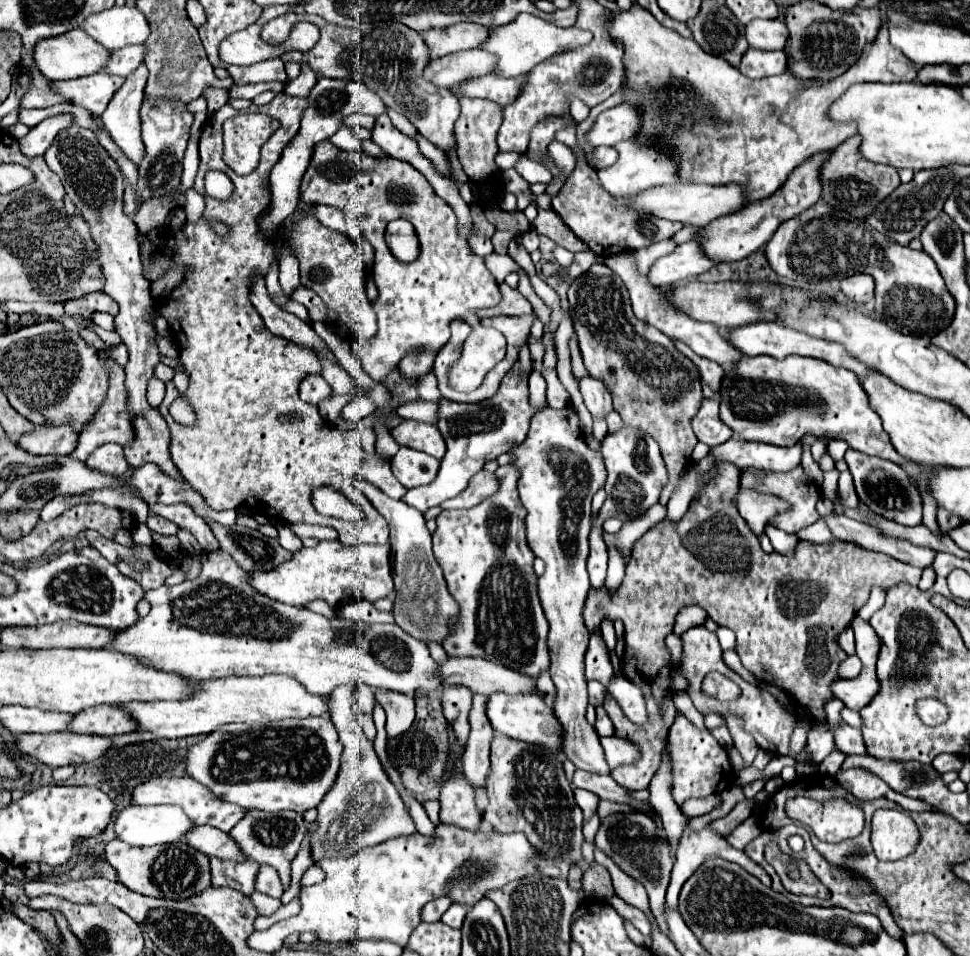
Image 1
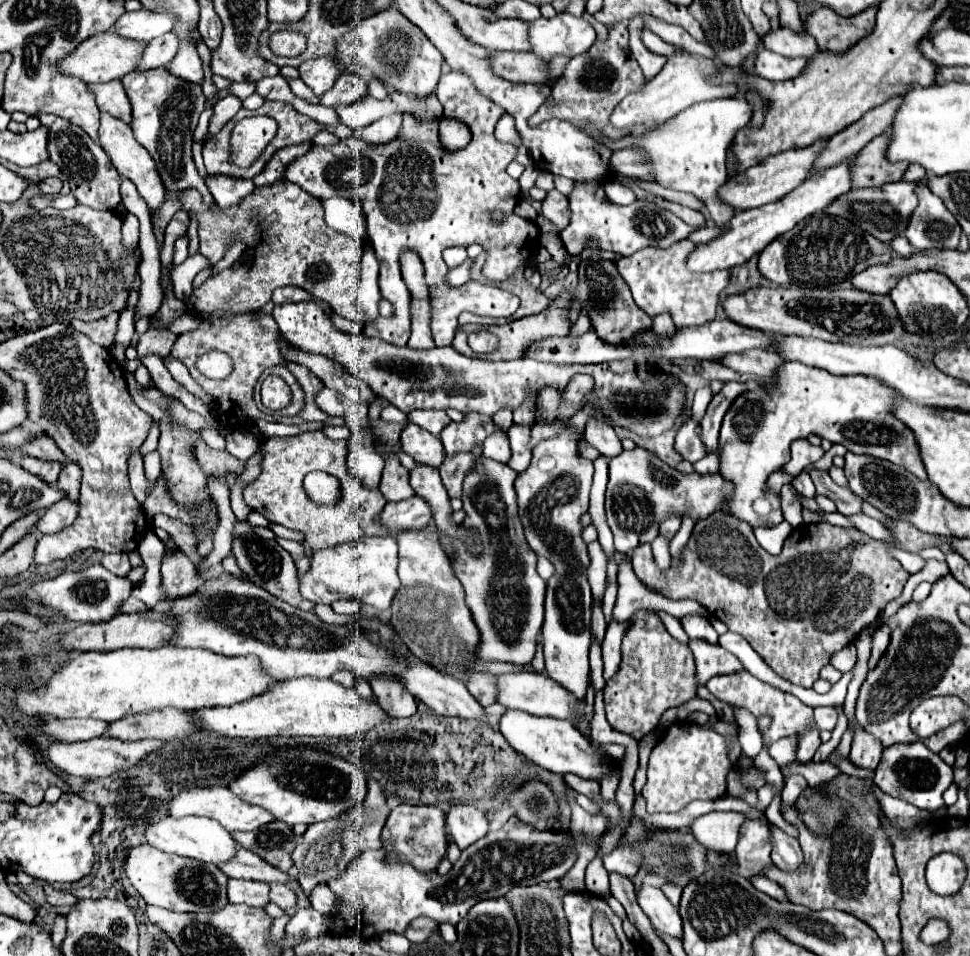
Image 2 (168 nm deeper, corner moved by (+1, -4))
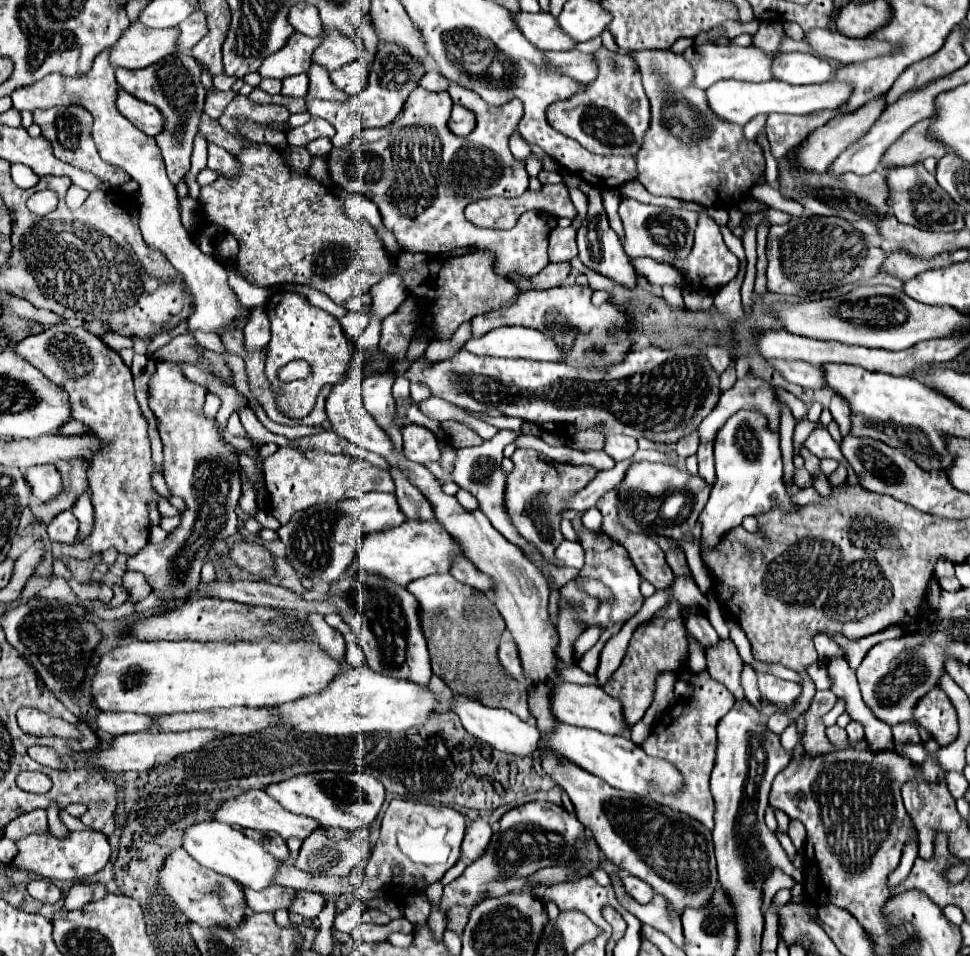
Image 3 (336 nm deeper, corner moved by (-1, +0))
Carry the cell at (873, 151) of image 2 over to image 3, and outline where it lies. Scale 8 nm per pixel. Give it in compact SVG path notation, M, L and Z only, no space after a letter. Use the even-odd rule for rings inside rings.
M924 119L916 123L912 129L908 129L882 157L882 167L906 167L924 161L926 157L942 159L948 153L948 147L944 143L932 143L928 139L928 123L932 119Z

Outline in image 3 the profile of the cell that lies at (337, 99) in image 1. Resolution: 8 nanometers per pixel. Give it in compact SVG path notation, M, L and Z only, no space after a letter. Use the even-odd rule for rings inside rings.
M362 59L352 61L336 71L330 71L330 79L344 93L358 95L364 89L364 85L368 83L368 65Z

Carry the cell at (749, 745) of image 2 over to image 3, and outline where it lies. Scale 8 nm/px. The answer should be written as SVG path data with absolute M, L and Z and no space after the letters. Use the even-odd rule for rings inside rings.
M720 639L716 647L706 649L706 661L708 661L708 673L722 681L736 699L744 697L744 689L740 685L740 671L742 671L742 659L730 639Z

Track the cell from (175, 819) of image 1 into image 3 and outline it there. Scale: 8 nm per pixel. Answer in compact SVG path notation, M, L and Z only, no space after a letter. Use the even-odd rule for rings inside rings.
M206 821L206 823L196 823L188 827L182 847L204 867L210 867L216 873L230 877L238 885L252 887L256 891L262 891L264 887L274 885L274 877L280 865L280 861L276 861L268 851L264 851L260 843L256 843L254 839L246 837L242 831L220 821Z

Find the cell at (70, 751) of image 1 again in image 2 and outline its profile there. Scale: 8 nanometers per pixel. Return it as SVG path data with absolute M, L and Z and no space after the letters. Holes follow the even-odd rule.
M94 737L88 741L76 741L76 743L52 743L48 745L46 753L48 759L62 771L68 775L76 775L82 779L98 779L98 777L110 777L118 771L128 769L130 765L138 763L140 759L144 759L150 751L158 749L162 745L162 741L154 741L154 739L144 739L144 741L120 741L120 739L112 739L112 737Z

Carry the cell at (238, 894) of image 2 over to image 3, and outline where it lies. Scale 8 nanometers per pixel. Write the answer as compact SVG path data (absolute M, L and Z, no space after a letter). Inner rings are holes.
M272 885L264 891L244 889L244 893L246 893L248 907L254 913L274 913L278 909L290 909L292 897L296 897L296 891L282 885Z

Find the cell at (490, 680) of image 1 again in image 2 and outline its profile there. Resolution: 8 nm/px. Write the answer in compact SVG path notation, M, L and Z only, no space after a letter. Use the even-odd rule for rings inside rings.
M518 671L518 673L506 673L506 675L496 675L496 701L504 707L520 709L530 715L542 715L542 717L556 717L556 719L572 719L576 713L590 719L592 717L592 707L586 703L578 703L564 687L558 687L548 675L538 675L538 673L528 673L528 671Z

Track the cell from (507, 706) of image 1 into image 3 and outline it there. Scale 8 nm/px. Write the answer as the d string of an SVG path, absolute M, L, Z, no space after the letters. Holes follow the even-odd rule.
M558 723L550 735L540 739L538 751L542 751L542 749L548 749L550 753L554 753L558 757L564 757L564 759L576 763L578 767L590 771L592 775L604 779L610 787L616 787L620 791L628 791L628 793L636 793L636 795L650 795L652 791L656 791L660 795L672 795L672 793L680 791L680 787L684 785L680 771L672 763L646 755L642 751L642 747L636 745L628 737L604 735L600 731Z

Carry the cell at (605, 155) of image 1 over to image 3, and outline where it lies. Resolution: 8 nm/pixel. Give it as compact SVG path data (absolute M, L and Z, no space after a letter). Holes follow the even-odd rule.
M628 51L636 59L642 85L652 105L650 129L636 155L638 181L652 195L666 195L692 201L702 207L728 209L744 199L766 167L762 147L742 135L742 127L732 127L712 115L706 93L692 87L692 67L680 53L668 51Z

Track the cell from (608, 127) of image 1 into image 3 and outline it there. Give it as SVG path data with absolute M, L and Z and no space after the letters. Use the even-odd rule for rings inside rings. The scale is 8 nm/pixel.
M692 45L684 51L684 57L694 67L694 85L700 89L708 89L712 83L720 79L738 79L738 81L768 81L772 79L772 59L776 55L768 55L762 49L736 47L736 45Z

